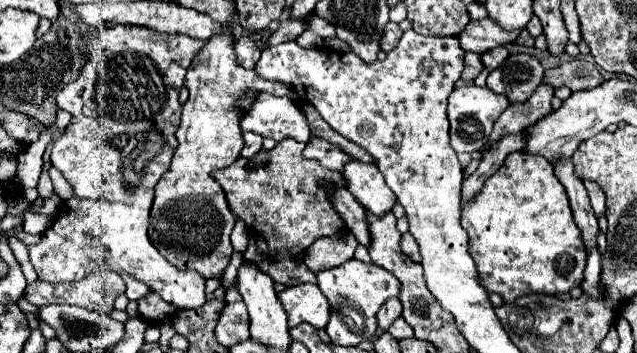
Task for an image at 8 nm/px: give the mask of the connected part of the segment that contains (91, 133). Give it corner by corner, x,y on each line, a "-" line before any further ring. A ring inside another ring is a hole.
116,25
100,31
92,55
82,67
78,79
68,83
68,87
64,87
56,97
58,107
72,113
72,121
54,141
52,165
62,171
64,179
74,189
74,195
64,201
64,209
42,233
40,243
28,247
30,261
40,281
78,281
94,269
112,269
116,273
128,273
136,281
146,283
166,303
172,303
178,309
196,309
204,305
204,277
196,275
196,271
178,271
172,267
148,239
154,185
168,171
178,145
174,137
180,125
178,91
184,85
186,69
202,45
202,39
156,33
148,27
136,25

